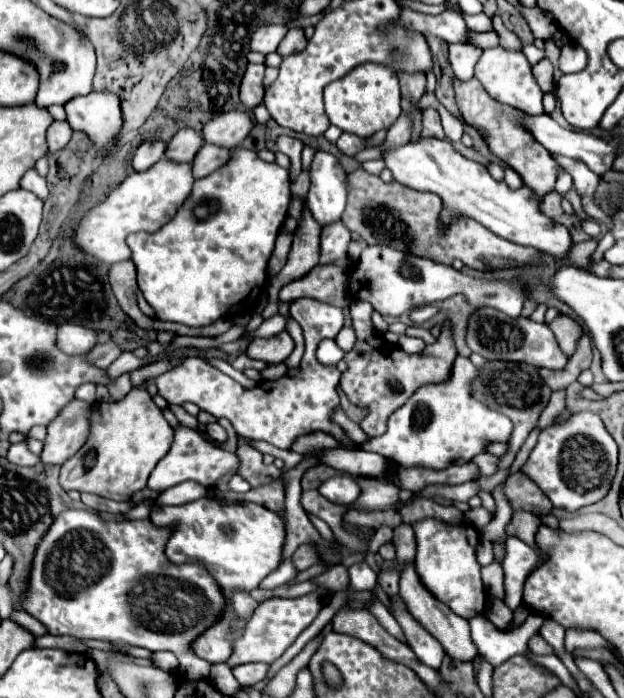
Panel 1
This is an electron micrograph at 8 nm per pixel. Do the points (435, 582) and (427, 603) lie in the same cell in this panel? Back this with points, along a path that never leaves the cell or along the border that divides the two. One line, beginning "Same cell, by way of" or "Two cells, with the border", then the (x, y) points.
Two cells, with the border (414, 562), (416, 574), (420, 578), (420, 582), (428, 589), (428, 592), (442, 602), (442, 604), (448, 606), (454, 614), (469, 621)

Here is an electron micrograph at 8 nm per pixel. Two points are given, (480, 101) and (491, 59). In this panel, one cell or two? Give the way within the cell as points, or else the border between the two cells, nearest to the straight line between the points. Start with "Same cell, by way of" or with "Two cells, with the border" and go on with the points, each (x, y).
Two cells, with the border (473, 76), (480, 81), (484, 90), (496, 102), (517, 108), (527, 113), (527, 115)

